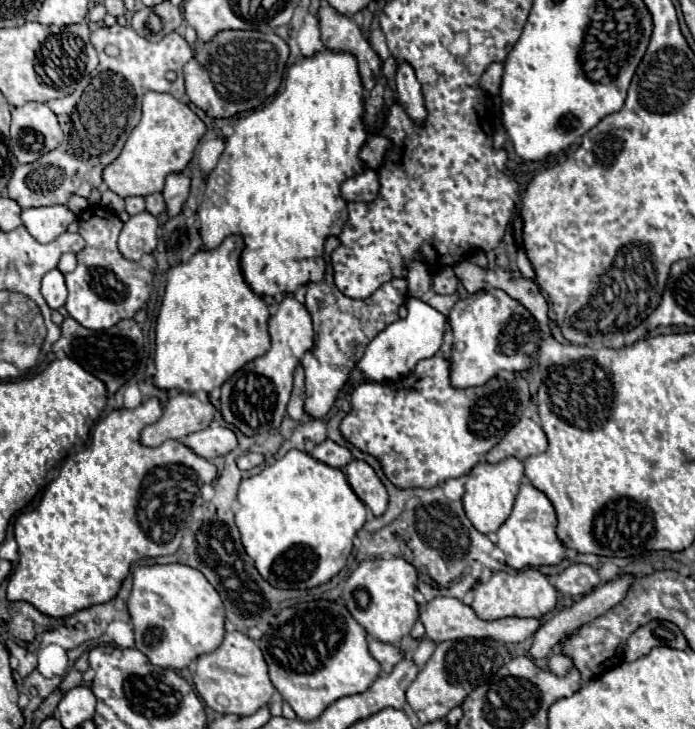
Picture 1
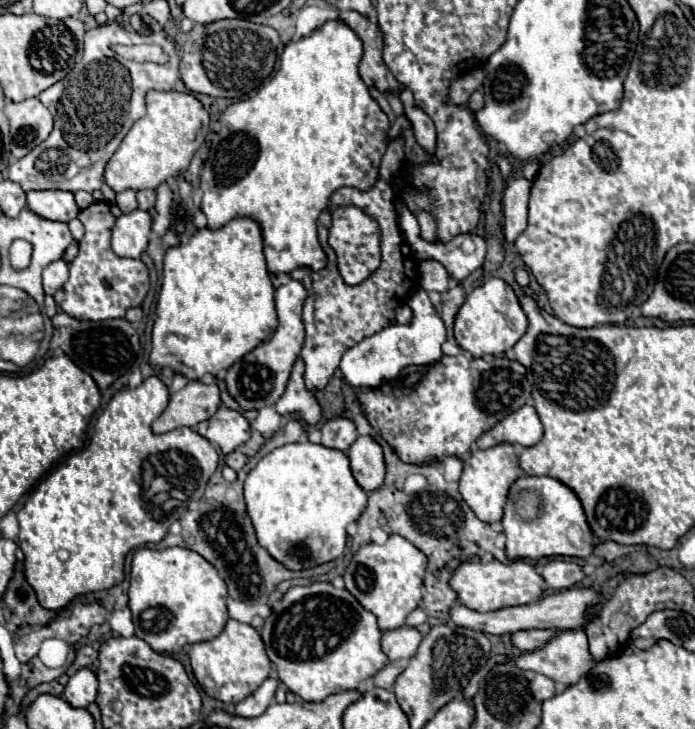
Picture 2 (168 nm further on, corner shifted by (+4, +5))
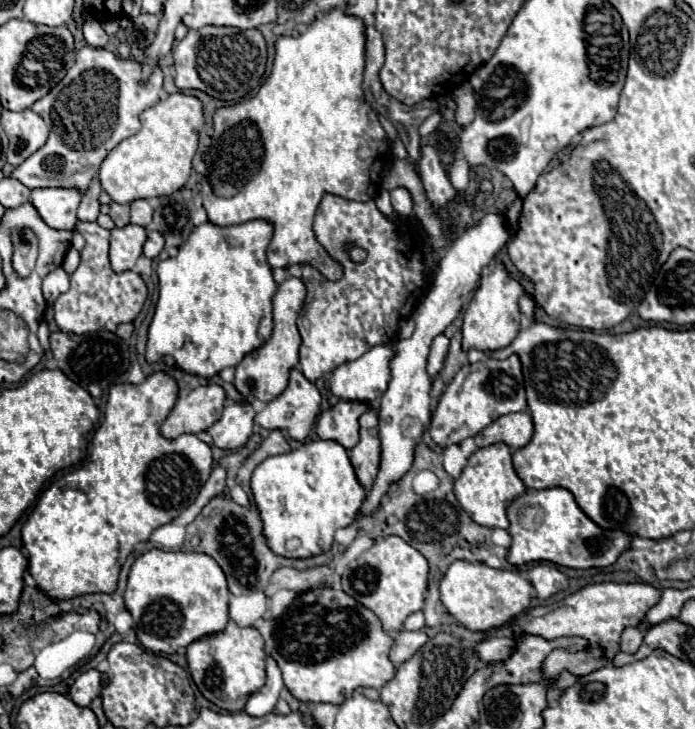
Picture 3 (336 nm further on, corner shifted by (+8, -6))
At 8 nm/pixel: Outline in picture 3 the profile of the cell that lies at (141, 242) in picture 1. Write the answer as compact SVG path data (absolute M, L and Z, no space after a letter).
M133 223L121 227L121 229L113 229L111 231L111 267L115 273L127 271L135 267L137 257L143 251L143 243L147 239L147 233L143 227L137 227Z

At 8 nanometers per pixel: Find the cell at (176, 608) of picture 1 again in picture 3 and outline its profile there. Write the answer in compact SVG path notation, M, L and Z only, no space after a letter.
M151 549L135 559L127 591L125 591L125 607L133 617L135 633L141 643L151 653L157 655L171 655L179 647L187 647L189 643L221 633L229 621L227 615L227 603L229 603L229 591L227 591L227 579L221 571L221 567L215 563L213 557L205 553L183 553L183 551L161 551Z

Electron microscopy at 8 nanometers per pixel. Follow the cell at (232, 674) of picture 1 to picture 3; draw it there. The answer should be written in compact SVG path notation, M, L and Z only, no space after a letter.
M233 621L225 631L199 639L187 647L187 663L191 677L203 697L225 711L241 711L249 695L257 693L265 683L265 643L257 629L237 627Z

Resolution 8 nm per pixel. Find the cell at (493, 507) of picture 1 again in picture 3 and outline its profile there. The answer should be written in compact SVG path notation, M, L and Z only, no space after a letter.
M495 443L483 449L477 449L469 461L467 467L463 469L461 477L455 481L455 497L461 503L461 507L467 511L467 515L483 525L483 527L499 527L499 529L507 529L509 521L505 515L507 503L513 501L515 497L519 497L521 493L525 493L525 485L523 481L517 477L513 463L511 463L511 451L505 443Z

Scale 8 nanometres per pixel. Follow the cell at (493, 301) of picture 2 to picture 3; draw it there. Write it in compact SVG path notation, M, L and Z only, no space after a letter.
M497 263L493 269L493 275L481 281L481 287L473 295L473 301L469 303L463 315L463 341L461 341L463 351L469 351L469 349L497 351L511 345L511 341L519 333L519 321L521 321L521 313L517 307L519 295L523 295L523 287L507 275L501 263Z

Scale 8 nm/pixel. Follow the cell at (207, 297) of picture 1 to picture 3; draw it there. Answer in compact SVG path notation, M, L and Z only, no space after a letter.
M247 221L231 227L217 227L203 223L195 227L193 235L179 247L177 257L159 261L159 301L147 337L147 361L155 363L167 355L189 375L213 379L221 369L235 367L245 355L263 347L273 333L271 297L275 295L275 281L267 263L267 245L273 237L269 221Z

